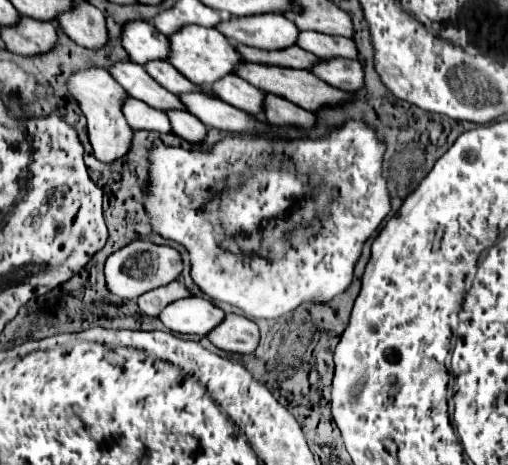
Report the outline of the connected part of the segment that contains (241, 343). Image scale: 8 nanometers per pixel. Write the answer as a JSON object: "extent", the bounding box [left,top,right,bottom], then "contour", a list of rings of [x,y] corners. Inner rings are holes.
{"extent":[205,315,259,353],"contour":[[[227,315],[209,335],[205,335],[215,347],[227,353],[253,353],[259,343],[257,325],[243,315]]]}

